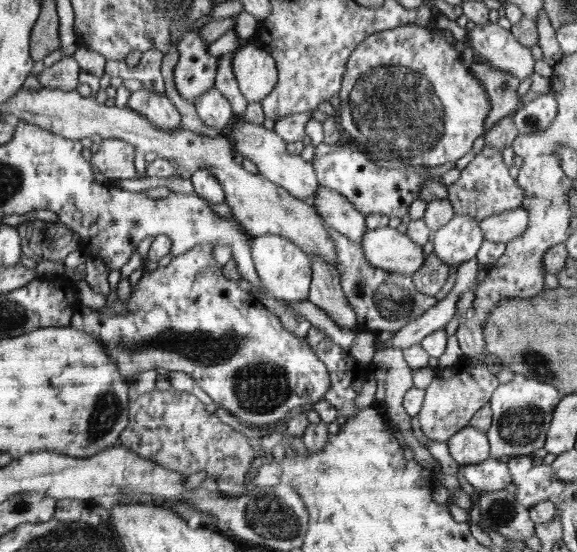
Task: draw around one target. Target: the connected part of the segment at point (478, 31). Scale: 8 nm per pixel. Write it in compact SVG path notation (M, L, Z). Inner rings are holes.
M487 22L483 25L475 24L472 29L466 28L466 35L467 43L473 47L478 59L487 61L487 63L506 74L517 76L520 79L520 83L525 77L529 77L529 75L531 76L534 73L535 60L531 50L529 50L529 47L519 43L509 30L501 28L496 23Z

